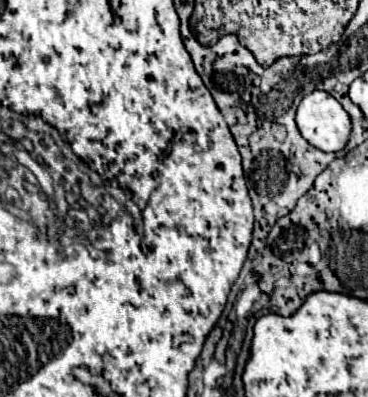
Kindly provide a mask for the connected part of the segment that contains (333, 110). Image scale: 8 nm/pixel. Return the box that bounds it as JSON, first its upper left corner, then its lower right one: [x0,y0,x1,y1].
[297,92,351,152]

